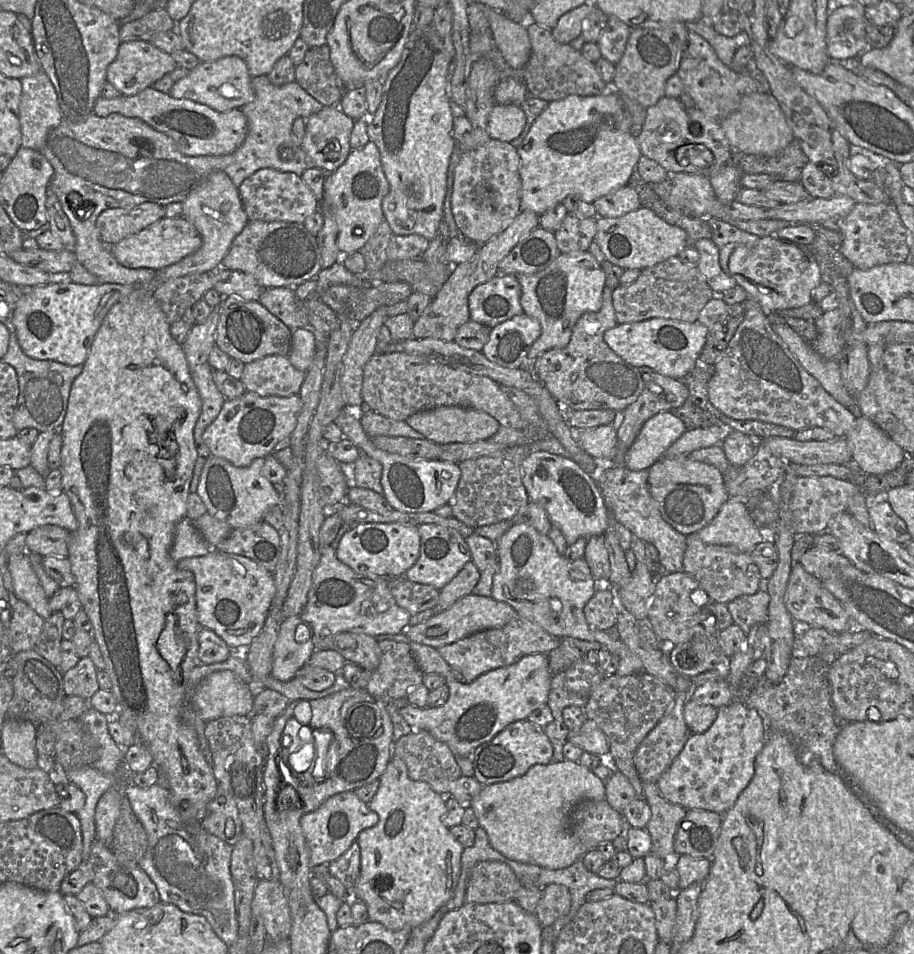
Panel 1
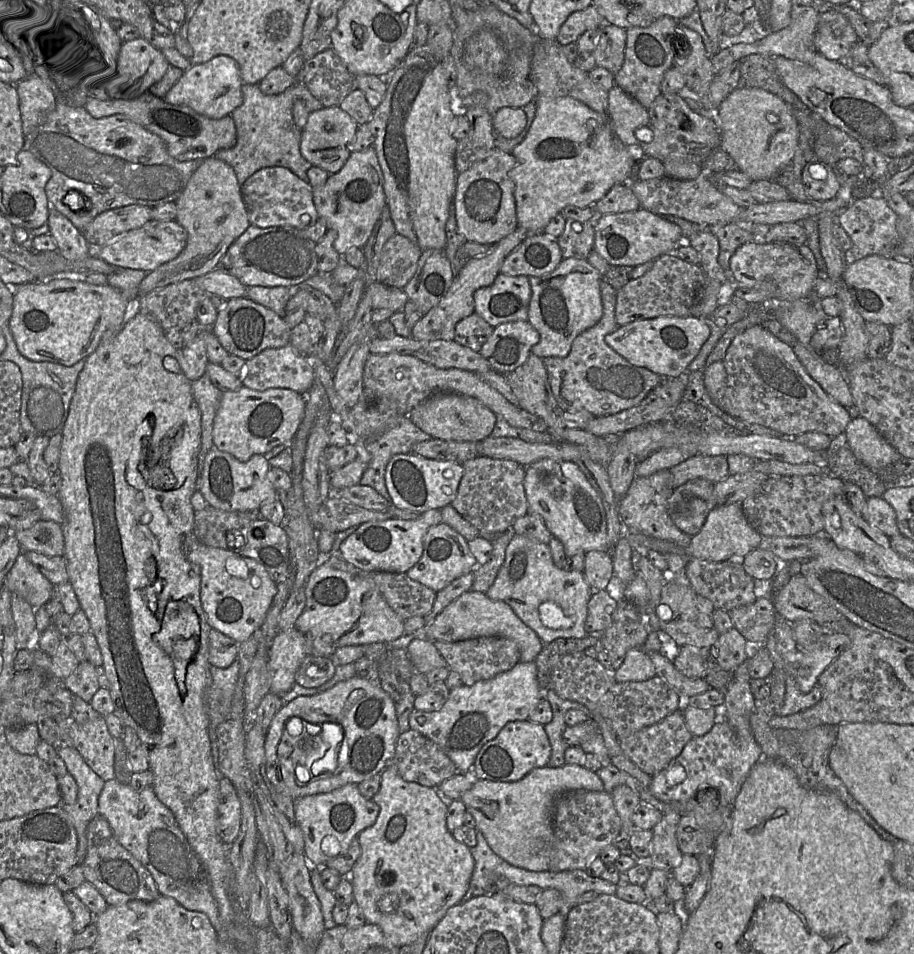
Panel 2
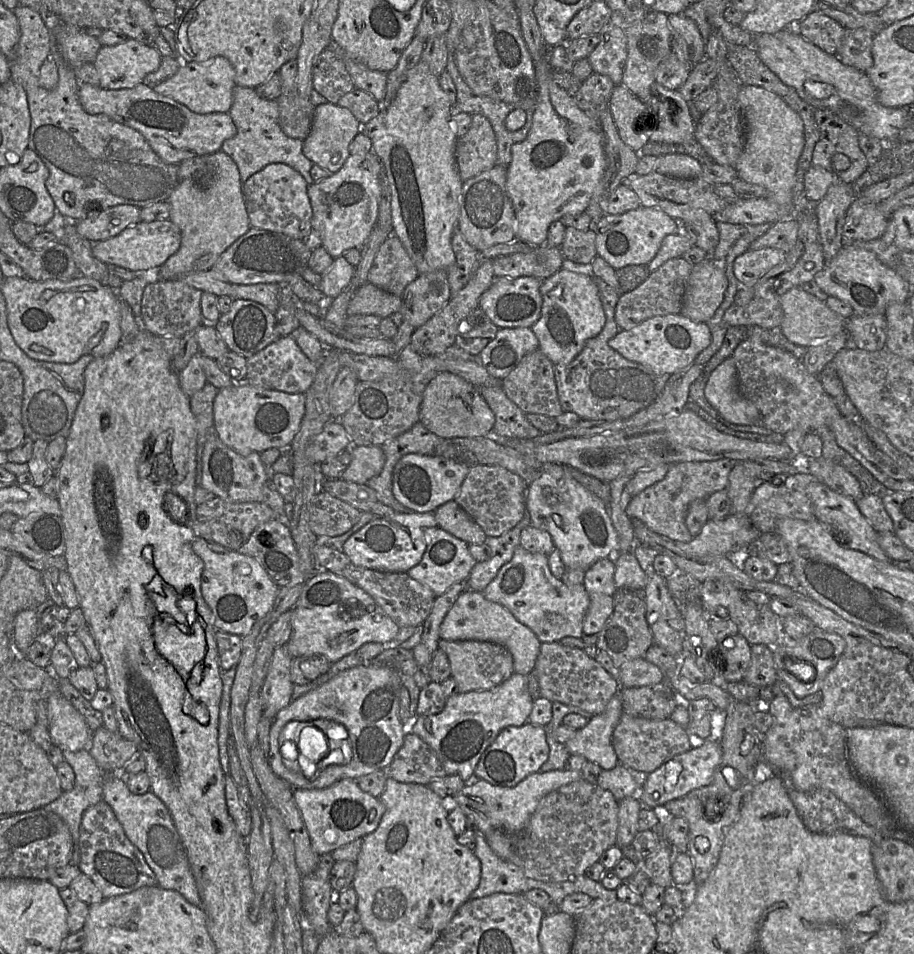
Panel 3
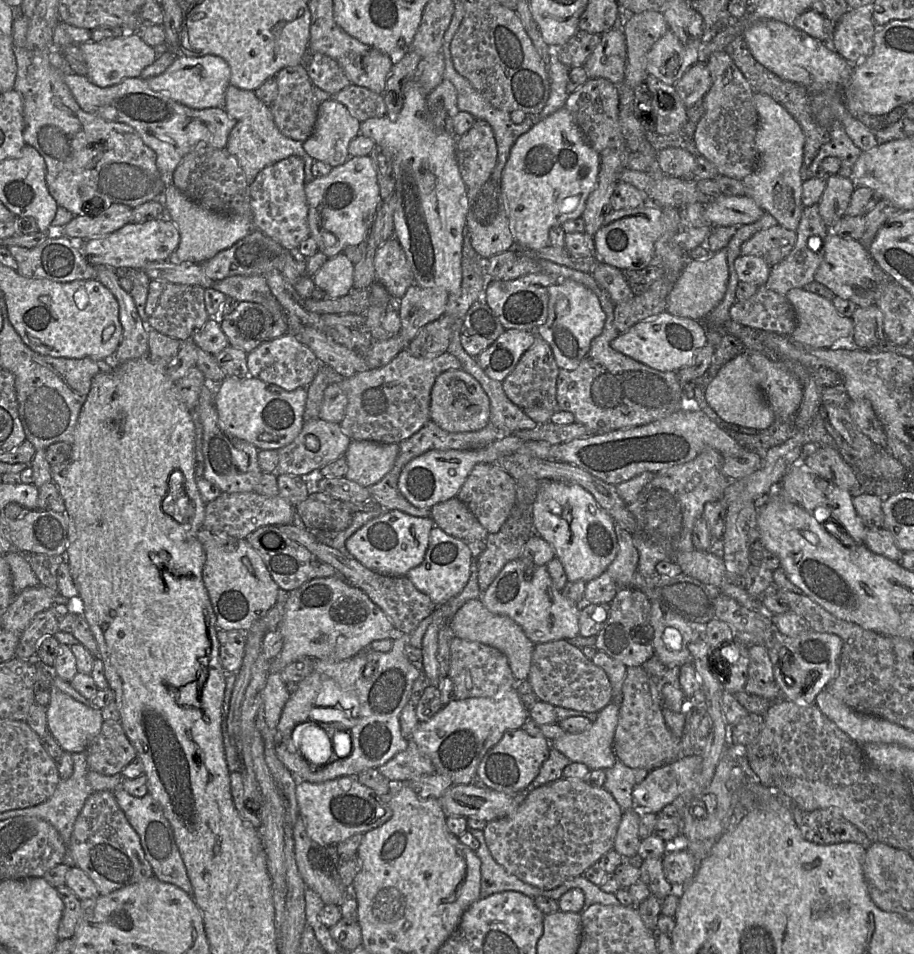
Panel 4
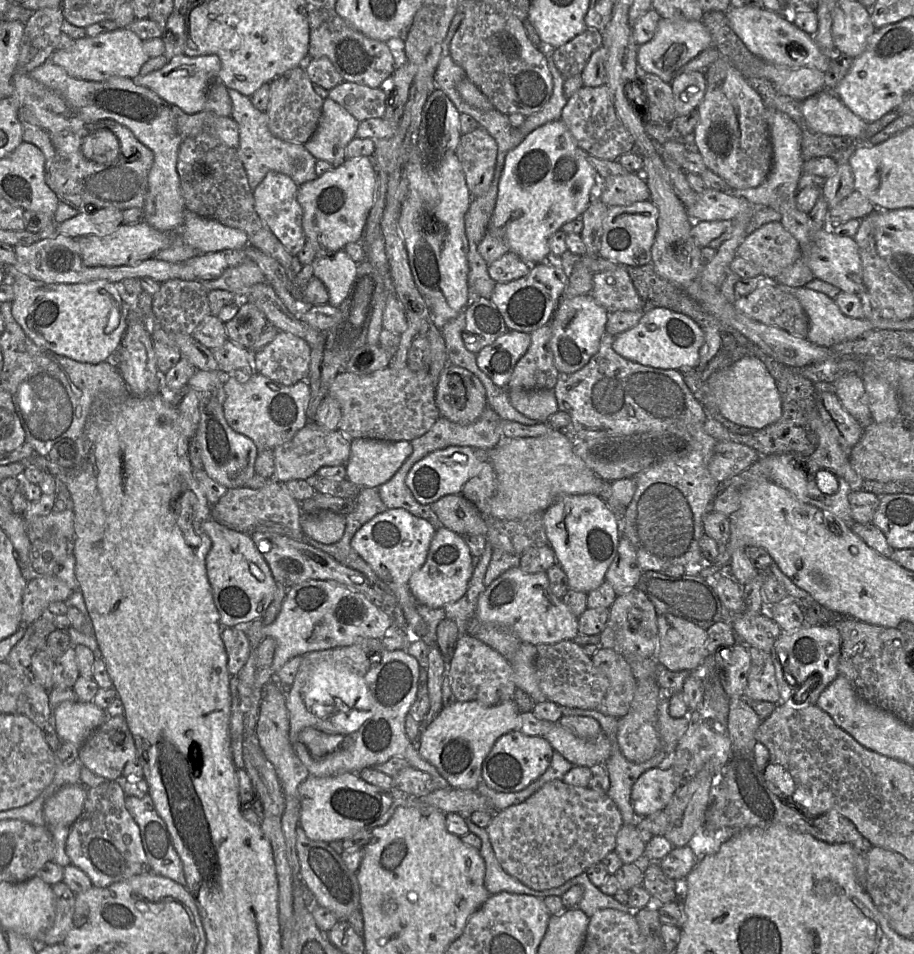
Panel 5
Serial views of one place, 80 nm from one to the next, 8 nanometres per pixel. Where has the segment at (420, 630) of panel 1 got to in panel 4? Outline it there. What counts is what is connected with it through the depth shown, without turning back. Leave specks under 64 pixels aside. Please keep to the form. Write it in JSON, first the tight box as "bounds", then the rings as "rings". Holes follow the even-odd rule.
{"bounds":[449,599,535,681],"rings":[[[480,599],[466,602],[452,617],[449,626],[456,638],[476,641],[501,651],[508,659],[517,681],[528,678],[535,644],[526,636],[522,627],[513,619],[490,612]]]}

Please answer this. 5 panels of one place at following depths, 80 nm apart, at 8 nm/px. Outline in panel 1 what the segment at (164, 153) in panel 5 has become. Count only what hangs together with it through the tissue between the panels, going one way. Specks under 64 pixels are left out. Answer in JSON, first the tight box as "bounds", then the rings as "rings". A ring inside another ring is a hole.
{"bounds":[93,87,248,156],"rings":[[[152,87],[132,96],[121,95],[111,99],[100,96],[94,104],[93,113],[99,117],[119,113],[126,117],[139,118],[154,129],[170,136],[180,152],[187,156],[230,154],[243,143],[248,130],[247,119],[239,108],[219,112],[189,99],[173,98]]]}

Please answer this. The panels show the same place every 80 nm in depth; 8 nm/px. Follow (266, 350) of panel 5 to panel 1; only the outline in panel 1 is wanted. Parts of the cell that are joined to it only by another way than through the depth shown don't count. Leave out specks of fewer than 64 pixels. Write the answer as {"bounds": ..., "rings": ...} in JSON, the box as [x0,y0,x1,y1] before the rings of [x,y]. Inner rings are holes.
{"bounds":[240,355,306,397],"rings":[[[269,355],[246,364],[240,381],[247,391],[260,396],[289,397],[299,394],[305,377],[306,373],[294,368],[287,356]]]}

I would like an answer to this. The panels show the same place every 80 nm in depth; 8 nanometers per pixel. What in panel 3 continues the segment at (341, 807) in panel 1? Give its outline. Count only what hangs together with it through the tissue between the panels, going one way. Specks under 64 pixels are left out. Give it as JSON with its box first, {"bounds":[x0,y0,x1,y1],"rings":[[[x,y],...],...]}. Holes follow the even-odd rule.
{"bounds":[293,779,385,856],"rings":[[[342,779],[324,789],[293,789],[294,801],[307,828],[311,846],[319,856],[332,853],[358,838],[364,838],[378,827],[385,813],[379,797],[362,791],[355,779]]]}

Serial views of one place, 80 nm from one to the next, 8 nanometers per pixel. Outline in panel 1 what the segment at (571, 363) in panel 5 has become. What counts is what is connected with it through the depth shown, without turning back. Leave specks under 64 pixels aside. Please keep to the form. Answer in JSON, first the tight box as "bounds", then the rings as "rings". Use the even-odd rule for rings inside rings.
{"bounds":[515,251,606,365],"rings":[[[589,251],[561,253],[547,268],[532,275],[515,275],[520,287],[520,304],[523,312],[535,318],[541,325],[541,334],[531,345],[526,365],[544,352],[565,347],[571,338],[578,319],[586,312],[598,312],[601,308],[606,278],[603,268]]]}

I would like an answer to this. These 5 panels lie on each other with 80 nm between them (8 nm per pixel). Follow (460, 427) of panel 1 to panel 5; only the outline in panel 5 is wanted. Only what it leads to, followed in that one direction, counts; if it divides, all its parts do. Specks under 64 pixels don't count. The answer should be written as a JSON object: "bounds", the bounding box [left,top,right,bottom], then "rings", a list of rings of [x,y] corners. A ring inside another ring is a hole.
{"bounds":[435,363,487,424],"rings":[[[448,363],[435,387],[435,404],[440,417],[470,424],[481,416],[487,405],[486,391],[472,372]]]}

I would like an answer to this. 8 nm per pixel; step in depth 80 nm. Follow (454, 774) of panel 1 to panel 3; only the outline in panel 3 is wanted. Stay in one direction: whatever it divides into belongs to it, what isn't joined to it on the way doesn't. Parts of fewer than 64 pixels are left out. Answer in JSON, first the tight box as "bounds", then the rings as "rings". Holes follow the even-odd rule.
{"bounds":[383,732,447,786],"rings":[[[412,732],[405,734],[402,747],[383,771],[398,782],[425,786],[447,775],[435,751]]]}

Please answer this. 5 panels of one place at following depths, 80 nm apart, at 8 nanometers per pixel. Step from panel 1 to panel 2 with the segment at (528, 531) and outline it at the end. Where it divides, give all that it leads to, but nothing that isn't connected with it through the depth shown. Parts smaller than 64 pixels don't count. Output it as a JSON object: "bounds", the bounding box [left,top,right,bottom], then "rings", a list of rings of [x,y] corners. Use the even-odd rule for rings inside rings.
{"bounds":[485,534,656,682],"rings":[[[516,534],[506,549],[505,561],[489,590],[485,593],[491,600],[504,601],[515,614],[532,630],[544,644],[559,638],[585,638],[588,603],[593,590],[586,581],[584,572],[568,572],[555,566],[550,547],[525,536]],[[643,648],[630,649],[625,656],[624,662],[614,673],[616,682],[640,682],[656,676],[653,662]]]}

